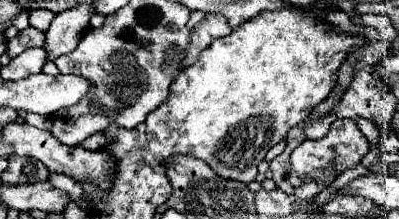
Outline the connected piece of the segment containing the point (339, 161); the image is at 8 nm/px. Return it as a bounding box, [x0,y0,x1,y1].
[290,119,368,177]

